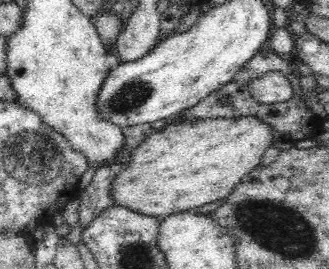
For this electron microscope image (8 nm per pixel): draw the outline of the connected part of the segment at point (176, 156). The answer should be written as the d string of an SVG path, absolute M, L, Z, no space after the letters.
M212 116L166 124L146 136L114 177L112 204L162 219L227 198L277 140L274 128L256 116Z

